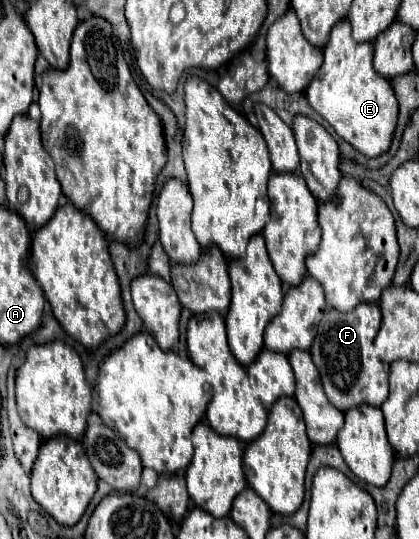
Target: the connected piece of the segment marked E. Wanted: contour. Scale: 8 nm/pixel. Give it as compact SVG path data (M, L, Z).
M340 20L324 46L324 64L306 88L312 108L364 156L380 156L388 150L396 128L396 98L392 98L390 80L372 68L372 44L352 38L350 22Z

